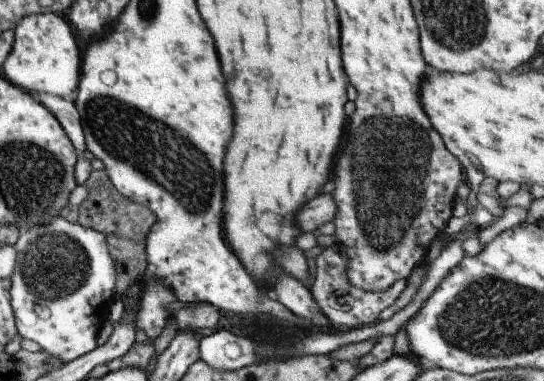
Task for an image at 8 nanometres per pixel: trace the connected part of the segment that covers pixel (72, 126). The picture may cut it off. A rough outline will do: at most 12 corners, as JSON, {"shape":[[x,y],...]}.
{"shape":[[34,96],[63,128],[76,156],[86,150],[73,102]]}

